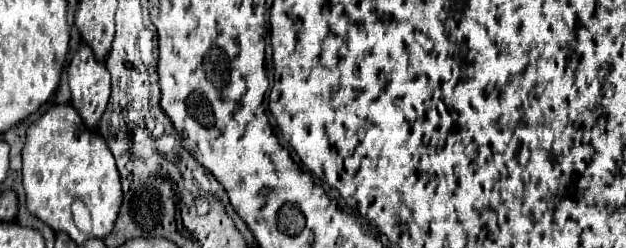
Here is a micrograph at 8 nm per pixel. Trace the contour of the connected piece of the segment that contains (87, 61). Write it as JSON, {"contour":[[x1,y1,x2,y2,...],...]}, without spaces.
{"contour":[[82,45,74,53,68,67,68,83,72,91,70,103,78,109,86,127,94,129,110,97,110,73,88,45]]}

